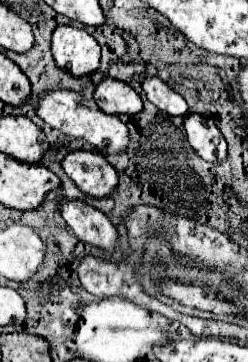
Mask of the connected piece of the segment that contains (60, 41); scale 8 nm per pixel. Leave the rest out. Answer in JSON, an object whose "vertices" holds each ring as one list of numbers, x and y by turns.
{"vertices":[[59,25,53,31,51,51,57,65,75,77,97,71,101,59,99,43,85,29,69,25]]}

